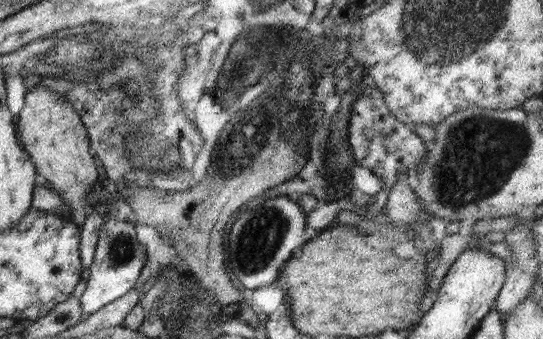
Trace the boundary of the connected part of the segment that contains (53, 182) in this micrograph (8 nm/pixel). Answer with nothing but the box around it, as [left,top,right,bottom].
[18,85,104,227]

